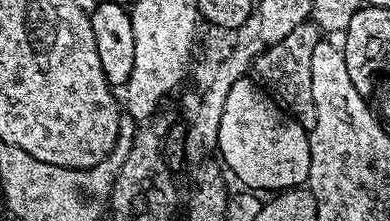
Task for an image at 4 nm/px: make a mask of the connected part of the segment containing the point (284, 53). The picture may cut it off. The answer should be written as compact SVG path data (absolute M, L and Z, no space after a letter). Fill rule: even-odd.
M305 22L287 39L274 43L264 49L253 64L253 75L264 91L287 112L291 118L298 121L308 133L317 125L317 109L313 105L313 49L321 42L319 26L313 22Z

